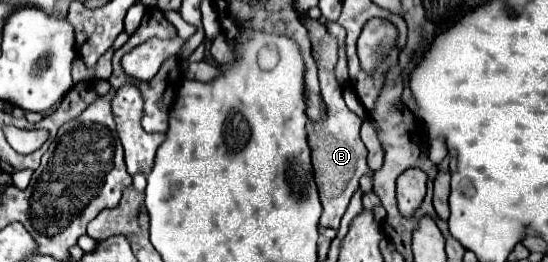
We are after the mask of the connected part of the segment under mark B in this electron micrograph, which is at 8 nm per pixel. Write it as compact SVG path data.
M315 19L305 21L305 29L309 33L313 51L317 53L317 67L319 67L319 87L321 99L325 103L325 119L321 123L309 123L309 147L311 147L311 161L315 169L315 183L319 187L319 197L323 203L323 217L321 227L339 229L339 221L353 197L359 189L359 179L363 175L371 175L373 171L367 167L367 149L359 139L361 119L351 113L343 101L343 89L335 79L335 63L337 63L337 39L327 31L327 27Z

